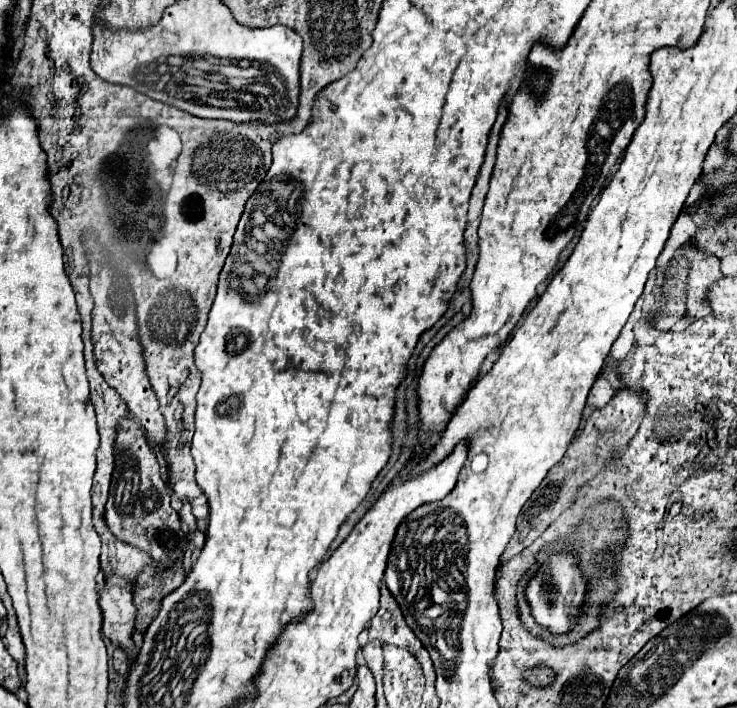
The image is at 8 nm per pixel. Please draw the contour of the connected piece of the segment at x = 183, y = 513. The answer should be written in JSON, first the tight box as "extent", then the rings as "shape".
{"extent":[179,500,197,534],"shape":[[[183,500],[183,506],[181,506],[181,510],[179,510],[179,516],[181,516],[181,524],[183,524],[183,532],[185,532],[185,534],[189,534],[191,530],[197,528],[189,500]]]}

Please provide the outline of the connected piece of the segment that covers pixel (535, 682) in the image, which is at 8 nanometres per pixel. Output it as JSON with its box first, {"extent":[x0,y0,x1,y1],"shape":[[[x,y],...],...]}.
{"extent":[523,666,553,686],"shape":[[[535,666],[533,670],[523,672],[523,680],[529,682],[531,686],[547,686],[553,678],[553,672],[549,666]]]}

